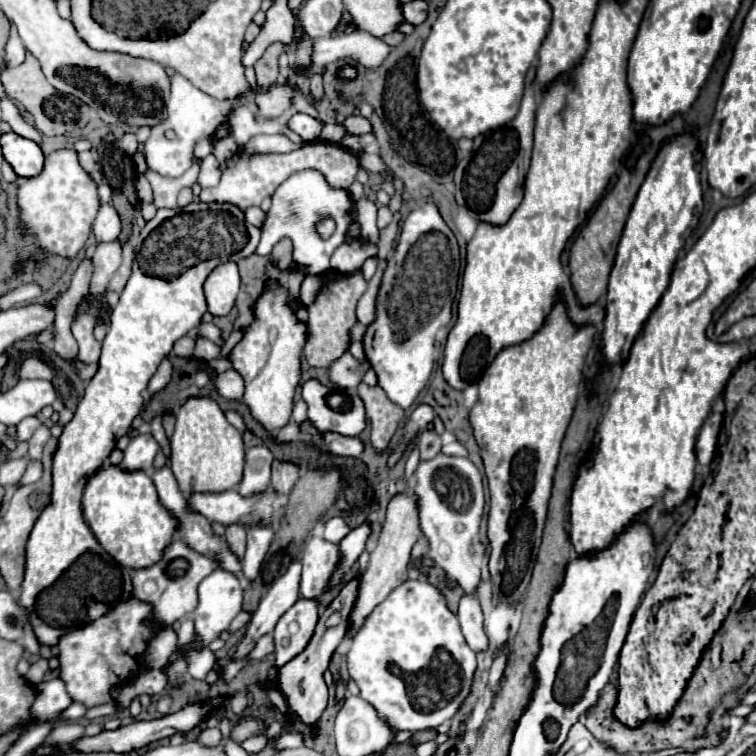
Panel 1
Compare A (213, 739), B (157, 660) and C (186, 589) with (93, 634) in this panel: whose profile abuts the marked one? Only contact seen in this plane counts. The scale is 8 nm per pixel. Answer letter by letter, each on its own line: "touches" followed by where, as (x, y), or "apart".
A: apart
B: touches (147, 648)
C: touches (152, 609)

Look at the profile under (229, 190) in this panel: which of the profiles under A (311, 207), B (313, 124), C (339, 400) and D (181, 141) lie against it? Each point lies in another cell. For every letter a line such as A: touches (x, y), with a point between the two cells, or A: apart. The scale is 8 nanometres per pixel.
A: touches (311, 170)
B: touches (311, 140)
C: apart
D: apart

